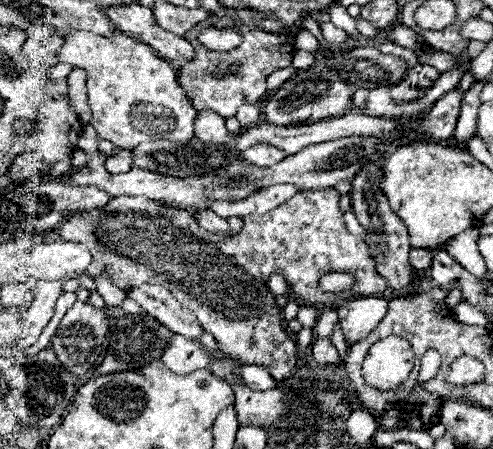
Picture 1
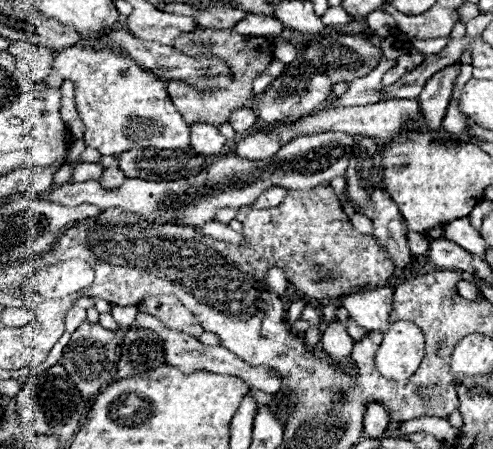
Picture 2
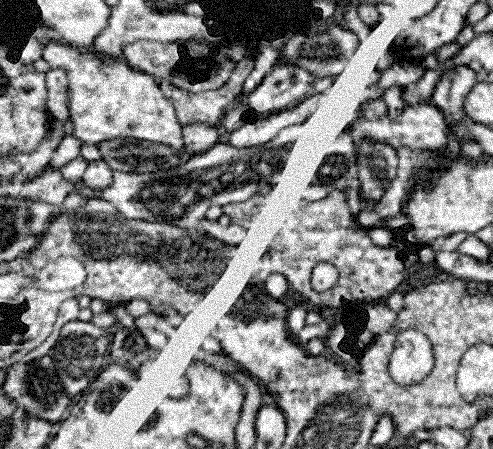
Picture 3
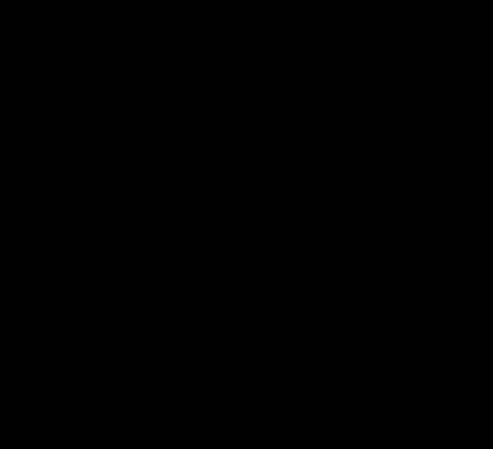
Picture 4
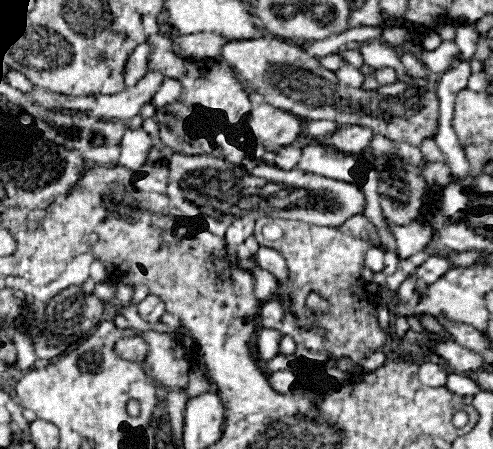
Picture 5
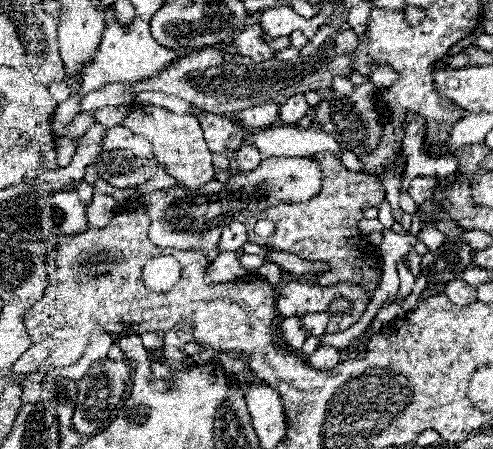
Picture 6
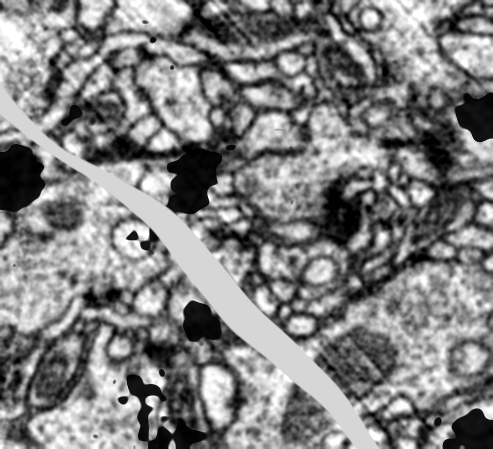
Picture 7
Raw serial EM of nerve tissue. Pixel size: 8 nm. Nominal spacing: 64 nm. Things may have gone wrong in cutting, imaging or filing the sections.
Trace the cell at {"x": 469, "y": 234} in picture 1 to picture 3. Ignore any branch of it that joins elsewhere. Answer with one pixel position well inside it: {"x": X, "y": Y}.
{"x": 470, "y": 246}

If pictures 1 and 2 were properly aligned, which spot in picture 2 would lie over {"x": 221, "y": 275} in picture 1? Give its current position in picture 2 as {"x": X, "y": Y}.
{"x": 225, "y": 277}

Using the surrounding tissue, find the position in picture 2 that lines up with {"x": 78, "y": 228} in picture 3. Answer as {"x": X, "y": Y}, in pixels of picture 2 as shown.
{"x": 87, "y": 235}

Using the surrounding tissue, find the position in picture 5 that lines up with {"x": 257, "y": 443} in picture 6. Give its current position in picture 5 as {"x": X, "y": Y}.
{"x": 181, "y": 434}

